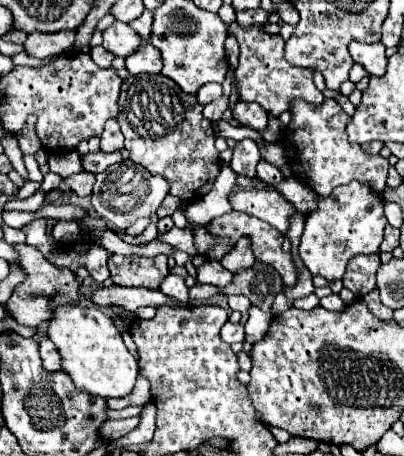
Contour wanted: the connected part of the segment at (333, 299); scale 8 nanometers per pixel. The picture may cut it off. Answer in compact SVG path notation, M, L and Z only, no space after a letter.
M332 294L332 296L326 296L320 300L320 306L326 308L326 310L334 310L334 312L342 312L346 308L346 304L342 302L342 298L338 294Z

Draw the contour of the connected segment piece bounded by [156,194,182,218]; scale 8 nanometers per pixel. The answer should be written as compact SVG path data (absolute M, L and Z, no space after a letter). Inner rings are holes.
M168 194L168 198L162 202L162 206L158 208L158 218L164 218L164 216L172 216L178 208L180 208L180 204L182 204L182 200L180 198L174 198L174 196L170 196Z

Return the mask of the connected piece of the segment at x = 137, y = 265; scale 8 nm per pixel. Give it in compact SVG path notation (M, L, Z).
M160 254L154 258L140 256L116 256L108 258L110 280L116 286L144 286L150 290L158 290L162 278L168 276L168 256Z

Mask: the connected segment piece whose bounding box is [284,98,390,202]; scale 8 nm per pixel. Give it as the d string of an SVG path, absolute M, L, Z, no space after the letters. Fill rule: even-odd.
M300 98L290 104L292 120L286 126L286 150L290 158L290 168L296 178L300 178L304 184L308 184L320 198L326 198L332 194L336 186L348 184L352 180L366 182L368 186L374 186L374 190L380 194L384 202L384 188L386 188L386 176L388 176L388 160L380 154L366 154L360 144L350 144L346 138L346 124L350 116L340 108L340 104L332 98L324 98L322 104L308 104Z

